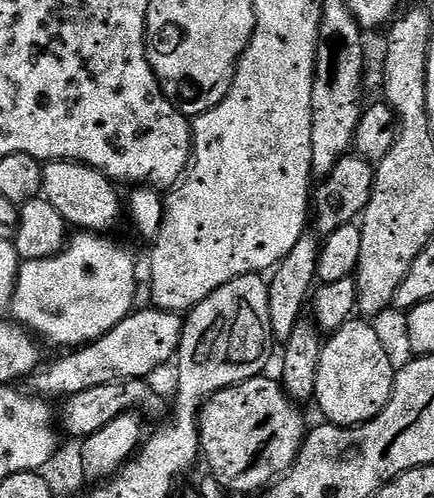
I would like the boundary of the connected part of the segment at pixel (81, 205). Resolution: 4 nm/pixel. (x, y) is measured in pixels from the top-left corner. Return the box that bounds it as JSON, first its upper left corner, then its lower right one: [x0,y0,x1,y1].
[42,159,124,233]

